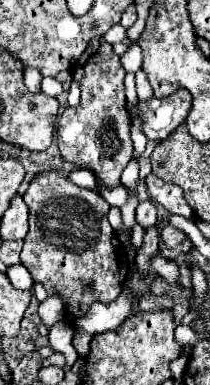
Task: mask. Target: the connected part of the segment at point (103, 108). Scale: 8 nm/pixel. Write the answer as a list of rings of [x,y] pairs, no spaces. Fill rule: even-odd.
[[[94,38],[80,56],[72,78],[80,82],[82,100],[74,108],[66,108],[58,118],[58,148],[60,156],[80,168],[90,170],[102,188],[122,186],[120,174],[132,158],[130,118],[124,94],[124,68],[112,46],[104,38]]]

